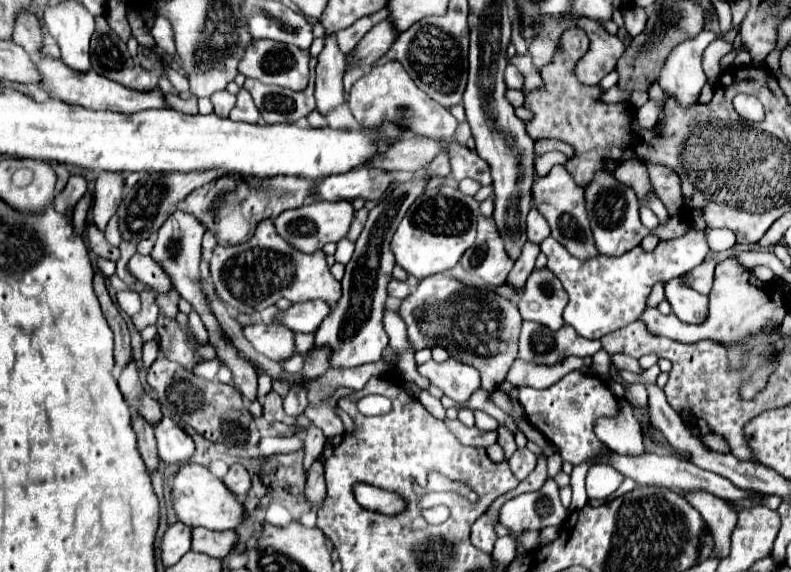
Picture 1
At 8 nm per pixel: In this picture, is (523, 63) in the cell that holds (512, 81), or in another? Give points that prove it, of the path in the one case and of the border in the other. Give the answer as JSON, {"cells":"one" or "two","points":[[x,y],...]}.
{"cells":"two","points":[[508,65],[515,66],[515,68],[524,75],[526,83],[524,84],[522,90]]}

